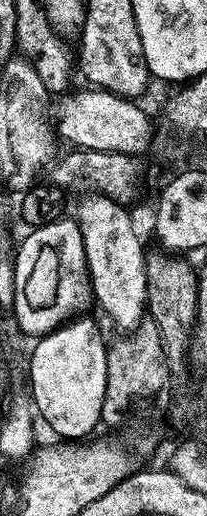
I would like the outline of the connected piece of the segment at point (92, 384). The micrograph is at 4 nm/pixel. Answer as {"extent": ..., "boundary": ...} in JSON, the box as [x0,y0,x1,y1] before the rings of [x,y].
{"extent":[30,317,107,438],"boundary":[[[75,317],[41,337],[30,358],[32,398],[39,417],[64,438],[82,438],[101,423],[105,398],[107,343],[90,318]]]}

